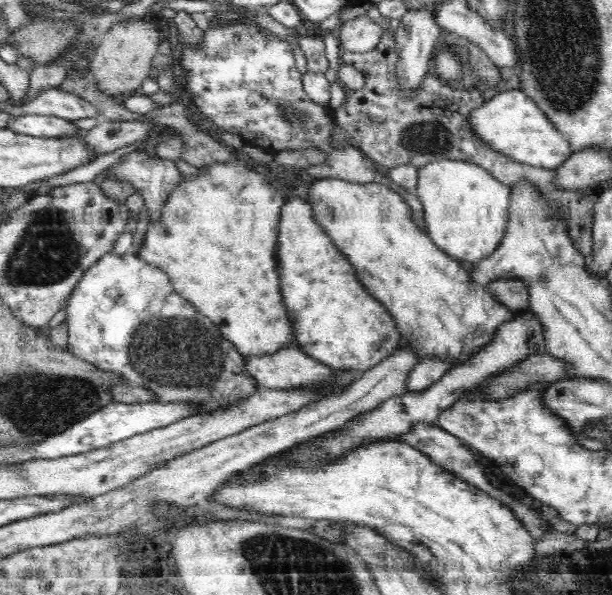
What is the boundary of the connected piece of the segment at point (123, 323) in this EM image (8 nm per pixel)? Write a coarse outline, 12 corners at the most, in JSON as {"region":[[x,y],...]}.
{"region":[[131,252],[66,306],[75,356],[201,410],[326,381],[294,343],[245,358]]}

